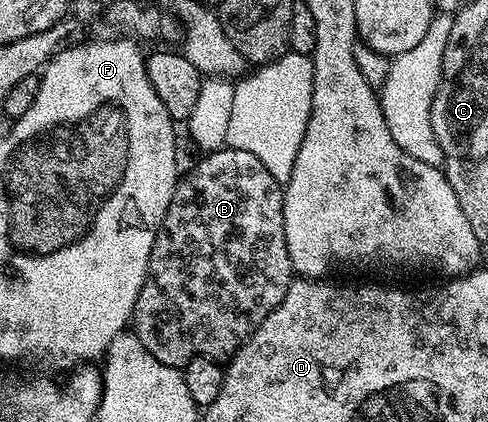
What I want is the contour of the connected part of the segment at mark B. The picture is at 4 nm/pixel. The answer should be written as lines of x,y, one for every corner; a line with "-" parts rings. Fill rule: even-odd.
223,146
217,152
205,153
201,158
203,160
187,176
185,173
174,187
172,202
164,214
162,224
158,227
158,233
154,239
146,280
134,303
132,331
140,338
144,350
148,350
148,354
152,354
152,358
164,362
169,368
181,369
194,356
207,356
210,360
219,362
233,357
234,353
249,340
250,335
258,329
260,322
264,322
264,318
268,318
268,314
272,314
272,310
276,310
276,306
280,306
292,279
288,246
284,238
284,214
282,213
284,210
282,201
284,188
280,181
272,178
272,174
268,174
268,170
264,170
264,162
260,162
260,158
256,158
256,154
252,154
248,150

